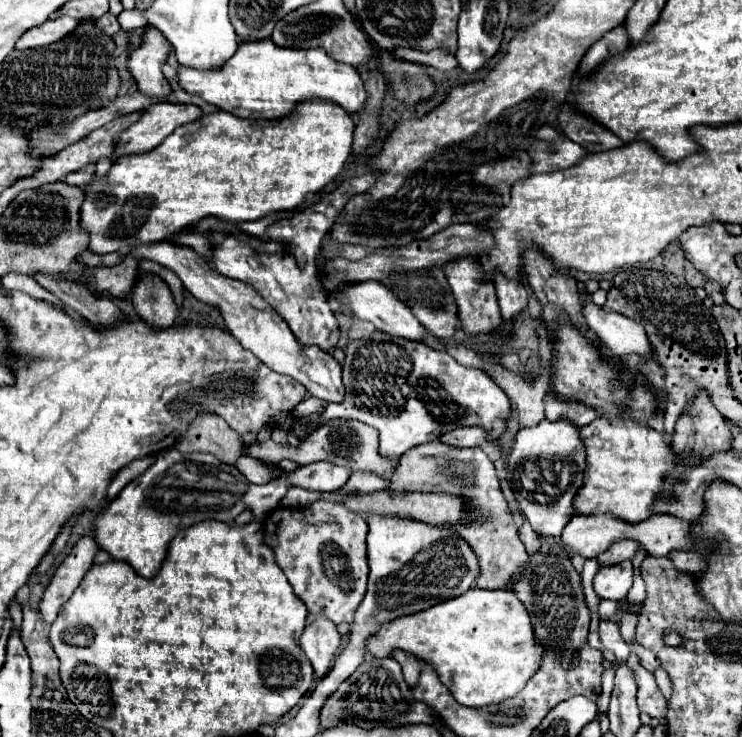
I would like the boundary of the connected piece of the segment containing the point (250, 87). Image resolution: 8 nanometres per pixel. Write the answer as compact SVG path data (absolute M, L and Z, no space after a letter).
M270 39L264 41L244 41L238 45L238 51L224 63L224 67L216 71L196 71L194 67L178 67L178 85L206 103L212 103L220 107L222 111L228 111L240 119L274 119L292 113L296 103L308 101L308 99L328 99L340 103L348 113L356 113L364 107L366 91L362 85L362 79L358 71L350 65L336 63L326 55L324 49L284 49L276 47Z

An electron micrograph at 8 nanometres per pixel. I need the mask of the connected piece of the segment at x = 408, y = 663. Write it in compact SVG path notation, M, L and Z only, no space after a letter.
M392 651L392 657L402 665L402 671L404 671L406 683L408 683L410 687L414 687L416 681L418 681L420 663L416 663L416 659L412 659L412 655L408 655L406 651Z

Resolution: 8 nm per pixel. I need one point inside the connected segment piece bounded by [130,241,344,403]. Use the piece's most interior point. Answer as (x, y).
(247, 316)

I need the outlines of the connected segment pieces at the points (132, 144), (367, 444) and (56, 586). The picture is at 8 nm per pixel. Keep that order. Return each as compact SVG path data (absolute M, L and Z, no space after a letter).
M156 103L144 111L140 121L128 127L114 147L112 161L124 155L138 155L156 149L176 127L196 121L202 115L192 103Z
M334 421L334 423L324 423L320 425L316 431L312 431L304 441L302 445L298 447L290 447L290 445L278 445L274 443L272 439L266 439L264 443L258 443L254 441L250 449L250 457L256 457L256 459L268 459L268 461L276 461L280 463L282 459L292 459L296 461L298 465L308 465L312 461L330 461L334 465L340 465L340 467L350 467L352 471L354 469L364 469L364 471L374 471L378 475L384 475L384 479L390 479L390 467L396 465L398 461L386 461L382 457L378 457L378 431L370 425L364 425L360 421Z
M86 535L74 545L70 555L58 567L40 601L40 613L46 623L52 623L56 619L60 607L70 599L72 591L80 585L86 571L94 565L94 557L98 551L100 547L94 537Z

